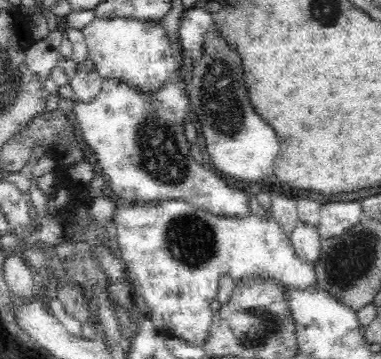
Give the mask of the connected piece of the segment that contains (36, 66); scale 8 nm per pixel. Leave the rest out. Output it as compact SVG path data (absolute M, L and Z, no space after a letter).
M57 28L51 31L45 38L40 40L32 40L25 47L27 68L36 73L42 81L51 77L52 69L56 67L56 63L62 59L59 50L62 43L62 31Z

